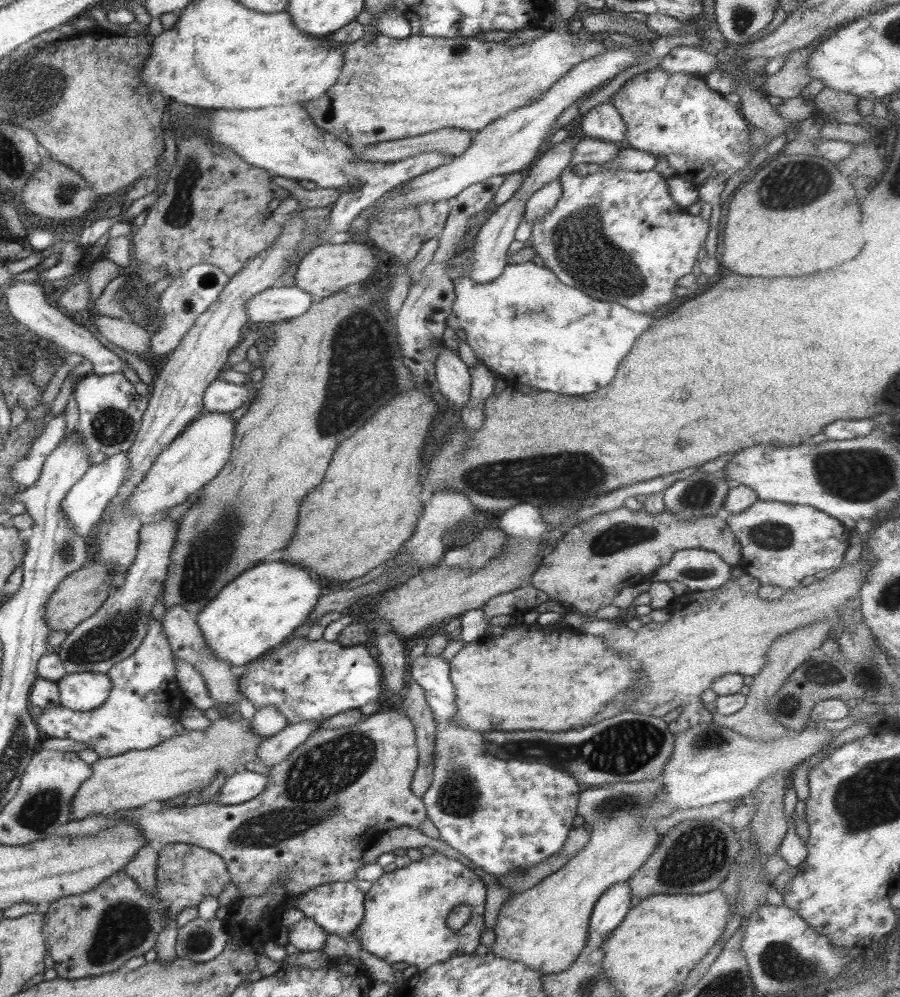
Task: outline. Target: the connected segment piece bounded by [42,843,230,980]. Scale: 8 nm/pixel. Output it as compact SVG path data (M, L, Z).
M183 843L162 845L158 851L155 871L155 893L145 893L122 871L105 878L98 886L78 895L59 897L47 904L43 913L43 932L47 951L53 960L53 969L61 979L79 979L113 972L133 956L143 956L153 948L155 938L167 922L173 922L183 908L197 907L205 896L217 898L221 890L230 883L223 859L210 850Z

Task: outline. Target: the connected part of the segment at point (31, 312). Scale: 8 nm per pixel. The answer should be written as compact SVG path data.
M13 278L9 279L9 286L3 290L1 300L7 305L10 312L10 318L15 322L15 325L21 330L29 330L35 333L41 342L56 346L62 353L70 352L77 353L87 361L91 362L92 366L97 368L97 374L113 374L121 372L127 362L115 355L111 350L107 349L103 344L98 342L98 337L92 329L86 329L78 320L68 319L57 308L49 306L45 302L44 289L41 282L13 282Z

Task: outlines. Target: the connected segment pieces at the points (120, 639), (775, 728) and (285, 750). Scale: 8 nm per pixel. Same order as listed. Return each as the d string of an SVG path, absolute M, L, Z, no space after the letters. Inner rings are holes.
M168 517L157 522L142 523L138 534L137 554L127 570L121 588L112 589L95 614L68 631L65 640L54 650L66 674L73 672L106 674L109 668L127 658L139 646L147 634L147 619L151 614L151 608L162 592L177 527L178 521Z
M813 623L806 627L793 629L781 637L777 637L769 649L767 649L767 661L763 668L759 670L748 686L746 701L742 708L729 715L715 714L713 710L713 723L726 726L729 730L737 734L749 737L750 739L759 739L762 742L785 737L787 734L793 734L793 730L783 728L775 718L767 712L767 701L777 694L777 690L785 682L785 679L792 673L797 666L809 659L811 655L817 654L821 644L831 634L829 623Z
M315 719L288 723L277 734L264 738L264 742L259 744L256 751L257 763L271 768L271 766L282 762L295 747L302 744L312 732L319 729L319 724L320 722Z

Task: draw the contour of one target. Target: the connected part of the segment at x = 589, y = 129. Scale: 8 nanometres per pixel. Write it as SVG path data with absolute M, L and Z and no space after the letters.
M609 100L589 109L580 122L582 137L607 142L621 142L625 137L625 122Z

